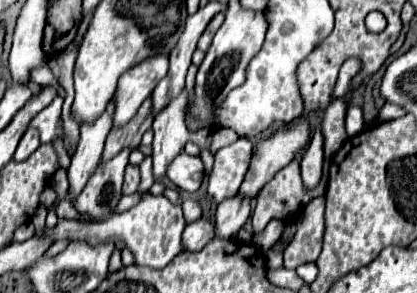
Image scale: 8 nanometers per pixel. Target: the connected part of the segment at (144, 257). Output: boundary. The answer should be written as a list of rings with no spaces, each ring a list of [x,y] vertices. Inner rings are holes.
[[[144,195],[142,201],[120,213],[120,215],[112,215],[106,221],[96,221],[96,223],[78,223],[78,221],[68,221],[68,219],[60,219],[58,225],[54,229],[44,231],[44,235],[54,237],[54,241],[60,239],[90,239],[92,243],[96,241],[124,241],[126,247],[134,253],[136,257],[136,265],[146,265],[152,269],[162,269],[170,263],[170,259],[174,259],[178,253],[182,253],[182,229],[186,227],[186,221],[182,217],[182,207],[170,203],[164,195]]]

